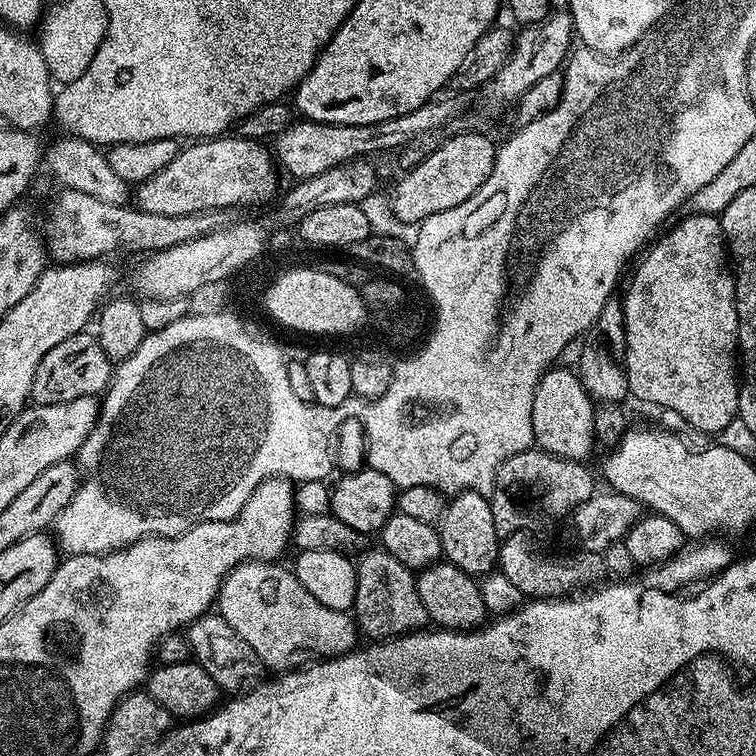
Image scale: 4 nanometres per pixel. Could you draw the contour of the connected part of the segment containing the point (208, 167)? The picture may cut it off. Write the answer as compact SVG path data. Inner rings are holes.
M225 134L189 144L192 144L189 148L188 145L181 147L170 166L135 185L135 207L150 214L167 216L224 212L228 208L240 208L243 204L260 204L277 195L278 165L263 143L245 140L239 134Z

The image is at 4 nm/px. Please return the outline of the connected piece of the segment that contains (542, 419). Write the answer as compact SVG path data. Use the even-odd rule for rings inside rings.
M549 367L534 390L534 444L537 448L567 460L587 461L596 444L594 434L594 401L584 388L579 375L568 368Z

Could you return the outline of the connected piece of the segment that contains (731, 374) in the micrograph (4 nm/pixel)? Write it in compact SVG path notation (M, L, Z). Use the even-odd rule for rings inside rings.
M691 214L685 217L685 220L678 221L660 241L657 239L635 261L636 269L633 270L628 285L627 280L623 285L622 303L626 328L624 373L628 379L628 391L633 397L637 396L648 404L657 404L658 407L681 416L690 427L697 428L700 432L714 434L737 419L740 410L740 331L736 309L736 281L726 251L720 217Z

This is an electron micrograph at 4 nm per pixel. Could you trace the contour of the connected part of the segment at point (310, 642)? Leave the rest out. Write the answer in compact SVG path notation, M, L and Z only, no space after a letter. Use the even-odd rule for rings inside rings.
M245 560L230 569L220 587L218 614L232 627L234 634L238 634L238 638L242 638L242 642L246 642L246 646L258 654L265 669L277 668L275 671L280 674L353 651L358 644L355 619L348 612L322 606L322 602L318 602L318 598L314 598L314 594L310 594L302 582L298 582L295 571L282 565L280 562Z

